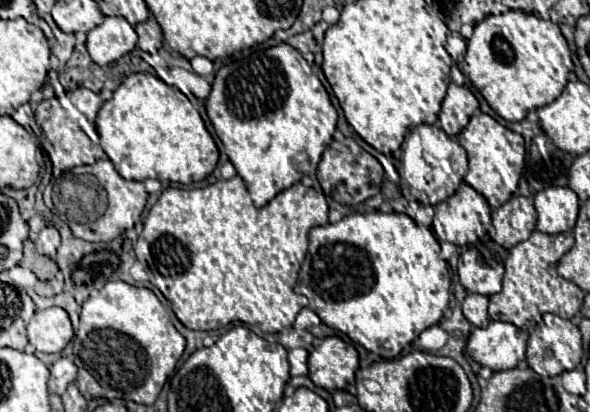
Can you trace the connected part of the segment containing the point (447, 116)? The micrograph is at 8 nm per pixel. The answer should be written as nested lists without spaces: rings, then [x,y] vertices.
[[[452,83],[442,101],[438,123],[448,135],[456,137],[468,125],[476,109],[478,109],[478,99],[474,97],[474,93],[468,87],[460,87]]]

